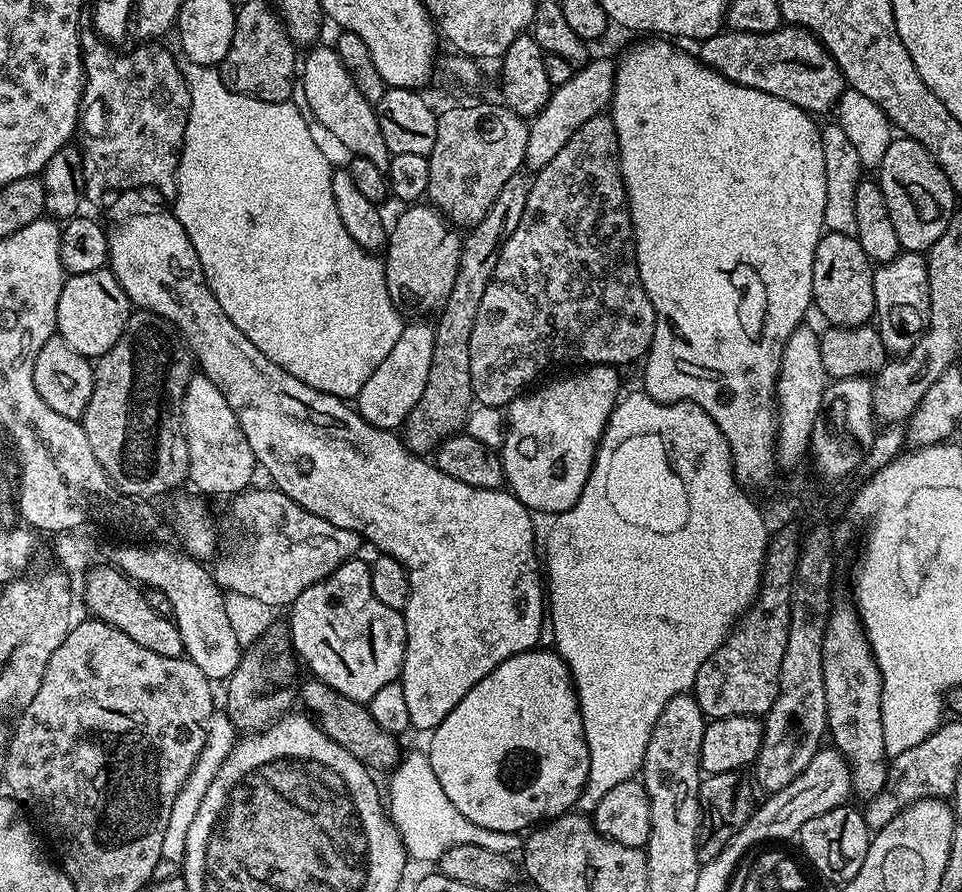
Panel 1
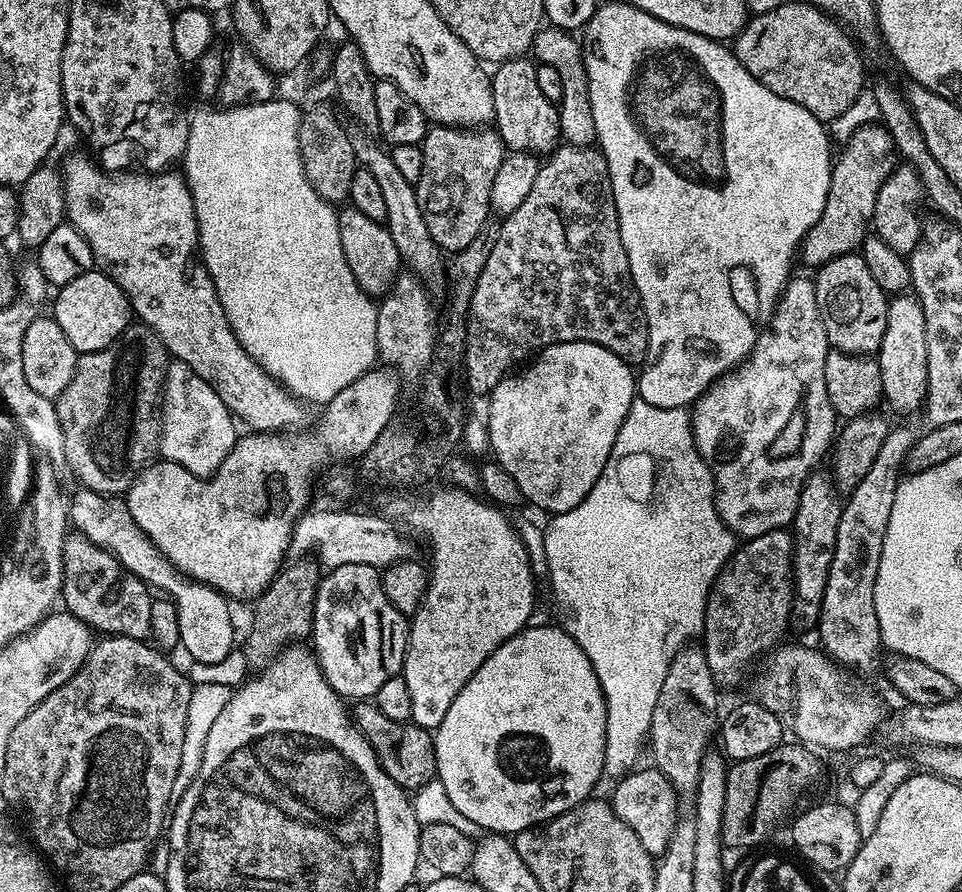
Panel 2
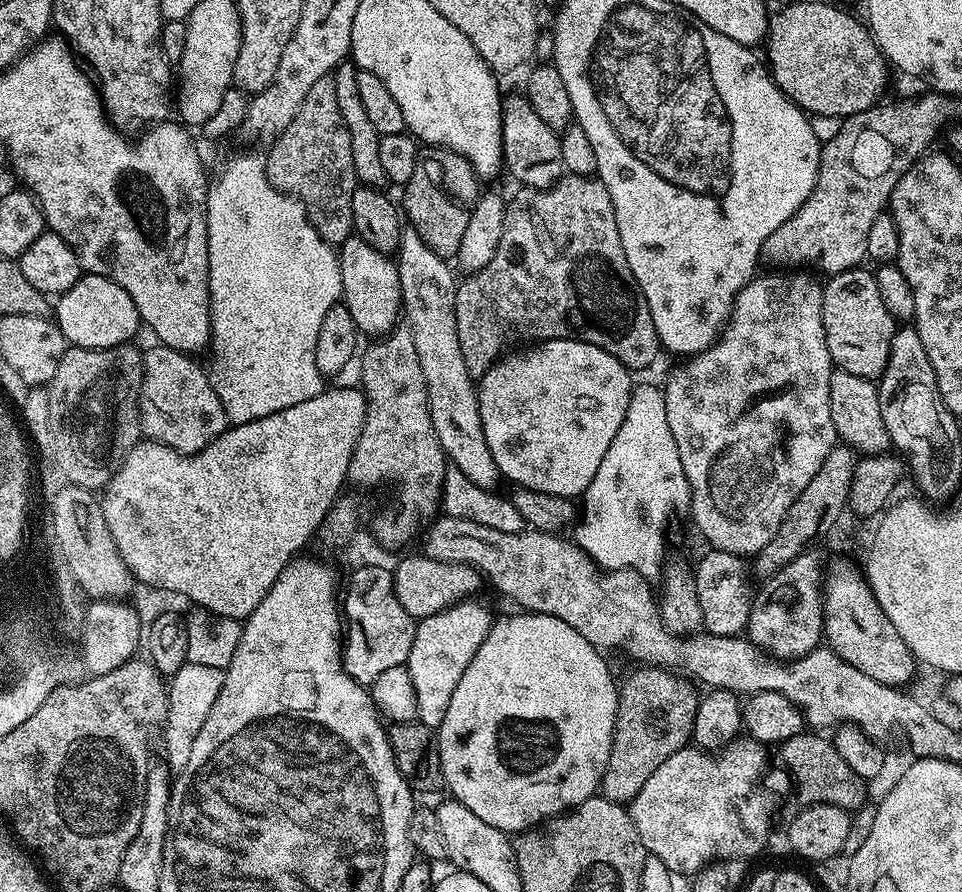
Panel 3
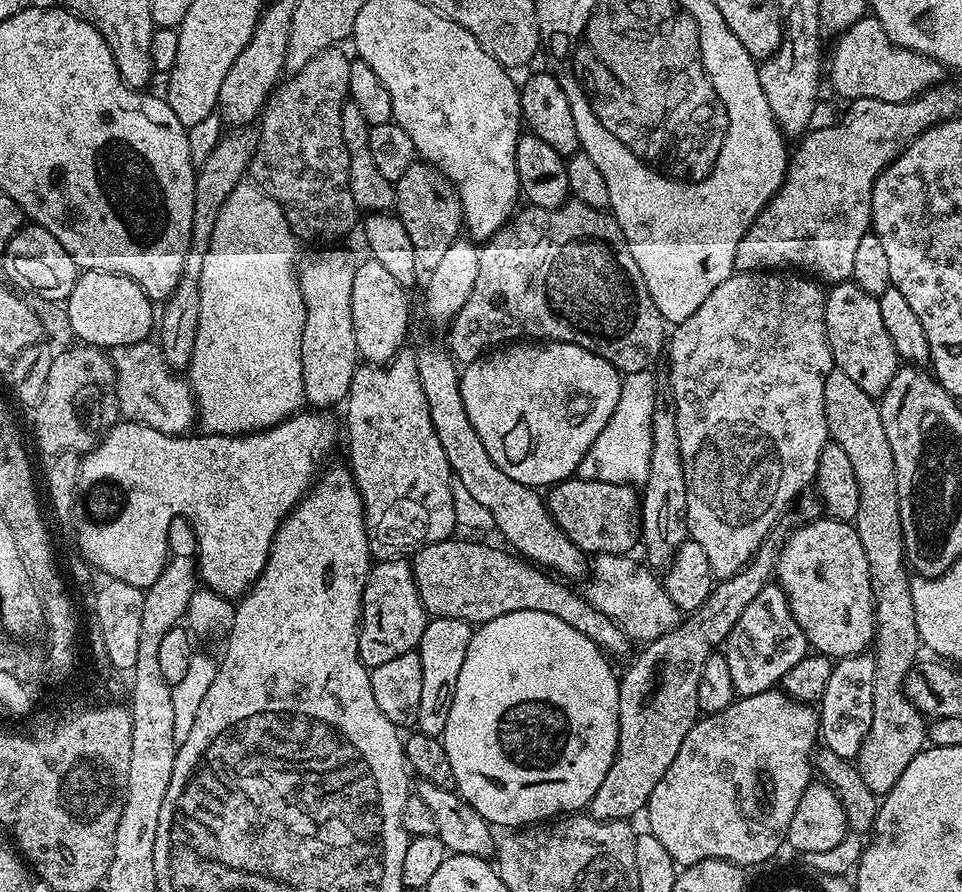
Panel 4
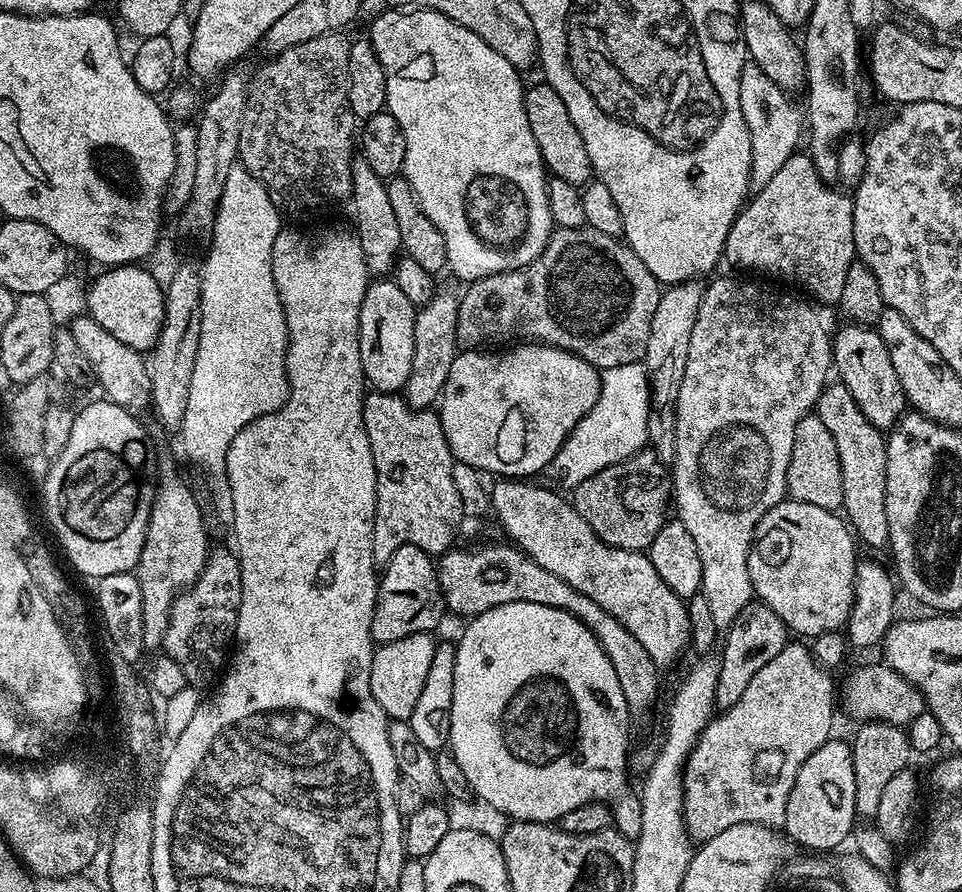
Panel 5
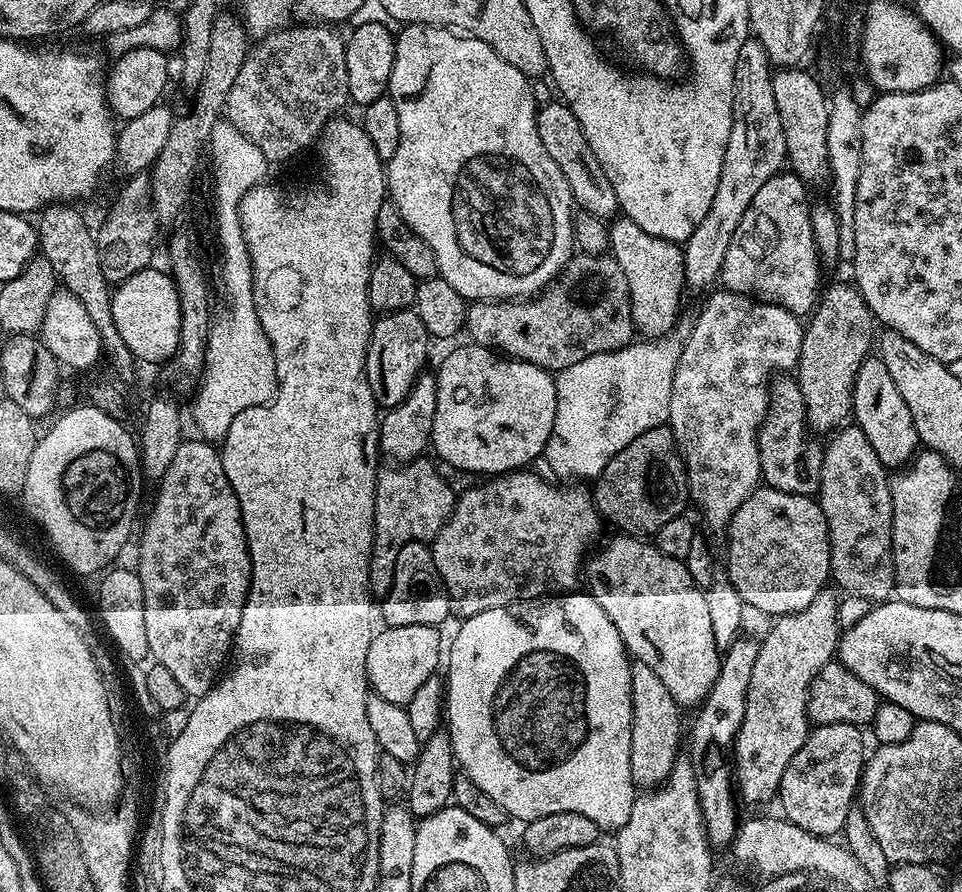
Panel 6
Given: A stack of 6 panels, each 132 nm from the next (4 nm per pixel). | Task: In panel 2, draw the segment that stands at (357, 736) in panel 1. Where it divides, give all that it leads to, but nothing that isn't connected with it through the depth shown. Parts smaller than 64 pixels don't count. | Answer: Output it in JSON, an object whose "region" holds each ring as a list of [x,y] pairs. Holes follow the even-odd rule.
{"region":[[[372,702],[357,703],[355,708],[356,728],[374,750],[382,770],[394,778],[396,785],[405,790],[417,790],[436,779],[436,741],[429,729],[406,720],[394,722],[394,718],[386,718],[386,714],[382,714],[382,710],[378,710]]]}

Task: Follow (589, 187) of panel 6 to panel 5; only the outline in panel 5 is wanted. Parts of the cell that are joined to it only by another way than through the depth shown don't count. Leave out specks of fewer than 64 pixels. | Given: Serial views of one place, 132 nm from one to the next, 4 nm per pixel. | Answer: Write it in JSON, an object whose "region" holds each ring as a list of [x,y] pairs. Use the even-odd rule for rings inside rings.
{"region":[[[546,82],[533,88],[525,87],[524,105],[526,122],[530,122],[530,130],[534,133],[534,142],[538,142],[545,169],[552,176],[562,178],[562,182],[570,182],[575,188],[583,189],[594,176],[590,154],[586,154],[582,134],[578,134],[578,126],[574,126],[574,121],[570,119],[570,110],[566,110],[566,102],[558,98],[558,90],[554,90]]]}

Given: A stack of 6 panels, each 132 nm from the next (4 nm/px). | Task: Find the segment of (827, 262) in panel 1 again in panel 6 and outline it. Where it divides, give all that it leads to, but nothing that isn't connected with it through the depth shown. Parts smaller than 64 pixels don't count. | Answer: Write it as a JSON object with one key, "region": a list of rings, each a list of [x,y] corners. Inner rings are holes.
{"region":[[[879,358],[864,360],[858,370],[854,382],[851,415],[854,417],[854,424],[866,434],[874,453],[888,470],[905,467],[921,447],[918,434],[914,430],[914,418],[910,418],[910,410],[906,407],[906,398],[898,394],[898,386],[894,386],[894,378],[890,378],[886,362]]]}

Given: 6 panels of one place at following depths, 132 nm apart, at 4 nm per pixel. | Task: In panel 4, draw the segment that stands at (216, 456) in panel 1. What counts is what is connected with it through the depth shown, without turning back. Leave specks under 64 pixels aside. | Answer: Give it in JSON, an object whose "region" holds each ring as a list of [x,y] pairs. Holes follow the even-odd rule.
{"region":[[[151,339],[130,346],[111,349],[112,368],[116,371],[116,397],[120,403],[120,414],[125,421],[150,426],[162,434],[182,436],[191,424],[198,420],[196,396],[192,385],[183,375],[168,367],[159,343]]]}

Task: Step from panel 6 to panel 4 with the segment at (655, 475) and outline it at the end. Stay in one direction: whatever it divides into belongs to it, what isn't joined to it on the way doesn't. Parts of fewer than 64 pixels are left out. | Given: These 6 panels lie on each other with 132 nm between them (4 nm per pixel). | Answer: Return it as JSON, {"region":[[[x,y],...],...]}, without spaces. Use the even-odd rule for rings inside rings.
{"region":[[[573,478],[551,485],[546,507],[574,546],[586,554],[619,556],[631,553],[640,540],[640,497],[641,493],[631,484]]]}

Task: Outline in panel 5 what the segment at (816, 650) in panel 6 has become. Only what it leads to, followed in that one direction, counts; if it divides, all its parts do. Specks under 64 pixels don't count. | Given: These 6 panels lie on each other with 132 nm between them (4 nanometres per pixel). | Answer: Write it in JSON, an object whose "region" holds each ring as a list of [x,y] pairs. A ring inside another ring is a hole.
{"region":[[[789,642],[758,670],[758,674],[754,674],[754,678],[750,678],[750,686],[746,686],[742,698],[738,698],[734,706],[713,715],[684,767],[684,824],[693,841],[709,840],[714,834],[722,834],[722,830],[739,824],[783,829],[786,802],[802,762],[833,735],[832,715],[838,712],[838,694],[834,684],[832,688],[832,676],[829,669],[813,659],[805,645],[803,648]]]}

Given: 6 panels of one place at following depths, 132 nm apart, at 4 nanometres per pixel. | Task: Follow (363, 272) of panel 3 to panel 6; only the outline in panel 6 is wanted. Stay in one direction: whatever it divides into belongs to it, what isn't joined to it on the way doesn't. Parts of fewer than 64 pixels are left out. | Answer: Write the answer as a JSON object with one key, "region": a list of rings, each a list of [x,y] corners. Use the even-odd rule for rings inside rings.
{"region":[[[414,310],[386,312],[373,323],[364,373],[368,375],[377,405],[394,408],[406,394],[410,394],[414,382],[427,365],[424,363],[428,360],[428,343],[430,337],[426,326],[422,326],[422,318],[418,318]]]}

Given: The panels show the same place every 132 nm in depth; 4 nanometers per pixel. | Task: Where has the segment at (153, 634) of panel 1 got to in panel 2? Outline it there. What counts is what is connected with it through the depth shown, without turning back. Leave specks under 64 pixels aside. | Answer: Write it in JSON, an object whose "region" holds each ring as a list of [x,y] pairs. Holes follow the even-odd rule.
{"region":[[[79,534],[64,541],[63,607],[100,634],[147,641],[151,637],[150,606],[154,596],[147,584],[126,574],[119,561]]]}

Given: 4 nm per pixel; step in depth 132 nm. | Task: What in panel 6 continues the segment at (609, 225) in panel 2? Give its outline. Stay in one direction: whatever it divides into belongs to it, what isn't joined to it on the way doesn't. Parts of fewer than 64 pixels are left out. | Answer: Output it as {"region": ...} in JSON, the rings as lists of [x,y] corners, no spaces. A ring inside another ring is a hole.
{"region":[[[576,254],[569,259],[556,279],[551,280],[531,298],[478,300],[469,303],[468,312],[464,316],[464,328],[471,343],[482,348],[491,348],[492,351],[513,360],[530,362],[534,366],[545,368],[547,372],[558,374],[562,369],[574,366],[574,362],[590,358],[590,354],[613,352],[633,343],[634,325],[626,274],[622,274],[622,266],[618,266],[618,262],[611,254],[602,256]]]}

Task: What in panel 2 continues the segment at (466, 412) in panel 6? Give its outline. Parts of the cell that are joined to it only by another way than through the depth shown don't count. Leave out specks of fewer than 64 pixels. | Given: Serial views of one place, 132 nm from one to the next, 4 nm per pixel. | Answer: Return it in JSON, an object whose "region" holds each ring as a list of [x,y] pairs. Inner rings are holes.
{"region":[[[562,342],[561,344],[552,344],[549,348],[541,348],[528,366],[529,368],[525,372],[517,371],[515,374],[505,376],[486,397],[486,403],[488,403],[486,423],[490,452],[495,463],[503,466],[506,474],[510,474],[514,478],[521,497],[525,501],[529,500],[536,508],[545,508],[548,514],[574,510],[574,506],[578,506],[578,502],[582,502],[586,498],[586,494],[590,494],[594,482],[598,482],[598,474],[602,474],[602,470],[610,458],[610,450],[618,438],[618,430],[622,430],[622,422],[626,418],[633,400],[637,399],[638,380],[634,375],[633,365],[618,358],[618,354],[610,354],[610,350],[606,350],[606,346],[598,346],[594,342]]]}

